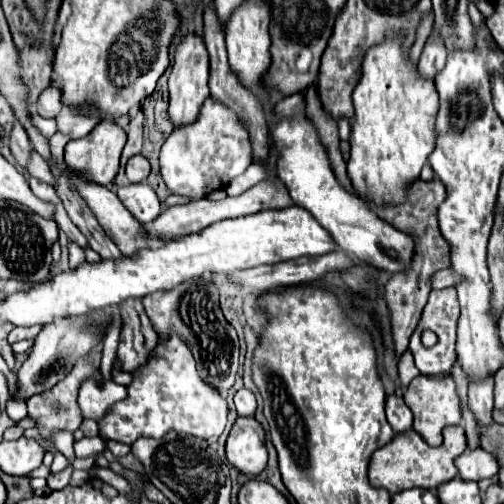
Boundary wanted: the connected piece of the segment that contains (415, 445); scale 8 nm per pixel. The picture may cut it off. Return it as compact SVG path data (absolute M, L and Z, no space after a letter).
M454 425L446 427L444 433L444 443L440 447L430 447L424 443L422 437L418 437L416 431L406 431L402 435L396 435L390 445L384 445L372 453L370 459L370 483L372 487L384 487L390 495L412 489L412 487L422 487L422 489L436 489L438 485L454 479L458 475L458 469L454 465L454 459L466 449L466 435L464 427Z

